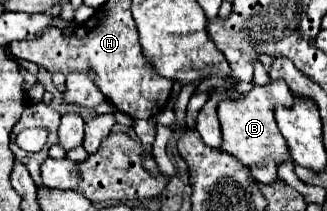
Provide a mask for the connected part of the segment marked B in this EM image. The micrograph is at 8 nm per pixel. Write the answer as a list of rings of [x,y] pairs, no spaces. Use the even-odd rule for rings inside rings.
[[[269,82],[267,86],[255,86],[251,92],[243,94],[239,100],[225,100],[219,106],[219,122],[221,122],[221,148],[233,156],[237,156],[239,162],[245,166],[261,166],[267,160],[273,160],[277,166],[285,160],[291,160],[285,138],[277,130],[275,124],[275,108],[277,106],[293,106],[293,94],[285,82]]]

